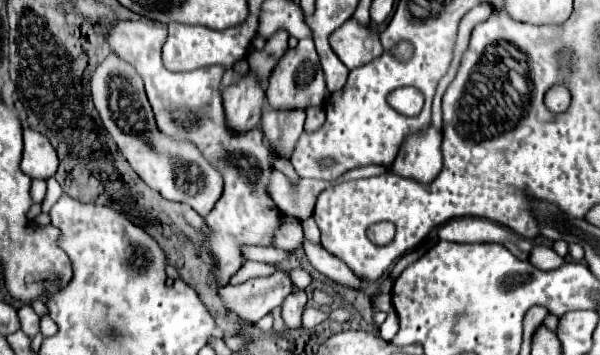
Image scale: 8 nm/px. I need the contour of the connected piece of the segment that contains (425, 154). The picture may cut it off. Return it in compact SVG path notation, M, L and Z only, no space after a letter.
M432 124L422 130L410 134L392 164L392 172L416 178L418 182L432 182L442 168L442 154L440 154L442 132Z

